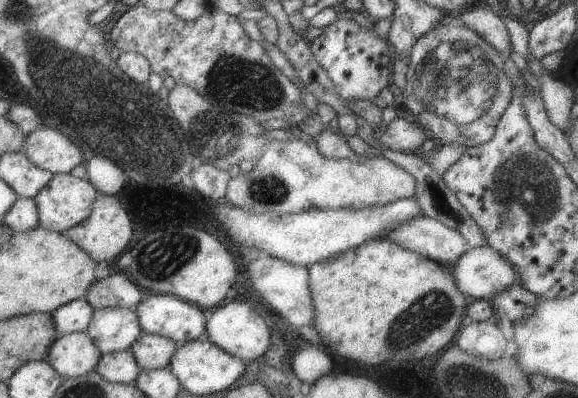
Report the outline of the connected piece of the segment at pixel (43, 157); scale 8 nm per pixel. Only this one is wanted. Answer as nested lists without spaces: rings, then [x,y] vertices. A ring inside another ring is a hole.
[[[40,126],[32,134],[28,134],[24,142],[26,144],[22,150],[28,160],[52,174],[70,174],[70,170],[76,168],[76,160],[82,162],[80,150],[76,152],[72,148],[72,142],[58,130]]]

